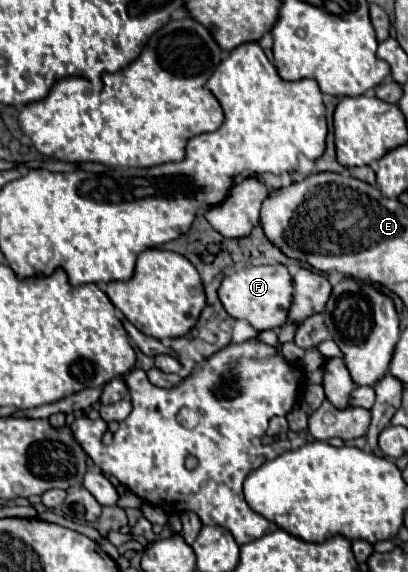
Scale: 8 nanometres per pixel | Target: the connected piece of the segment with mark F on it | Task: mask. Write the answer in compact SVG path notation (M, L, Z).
M262 264L242 268L222 280L218 290L226 312L236 320L248 320L256 330L280 328L288 322L288 310L294 298L294 282L284 264Z

